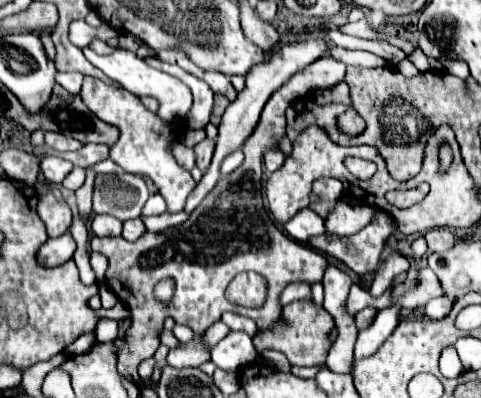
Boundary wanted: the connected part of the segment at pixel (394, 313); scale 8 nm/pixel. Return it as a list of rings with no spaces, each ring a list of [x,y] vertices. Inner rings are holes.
[[[390,306],[378,312],[374,322],[368,328],[359,331],[355,348],[354,359],[361,359],[373,355],[380,344],[392,334],[400,320],[400,306]]]

